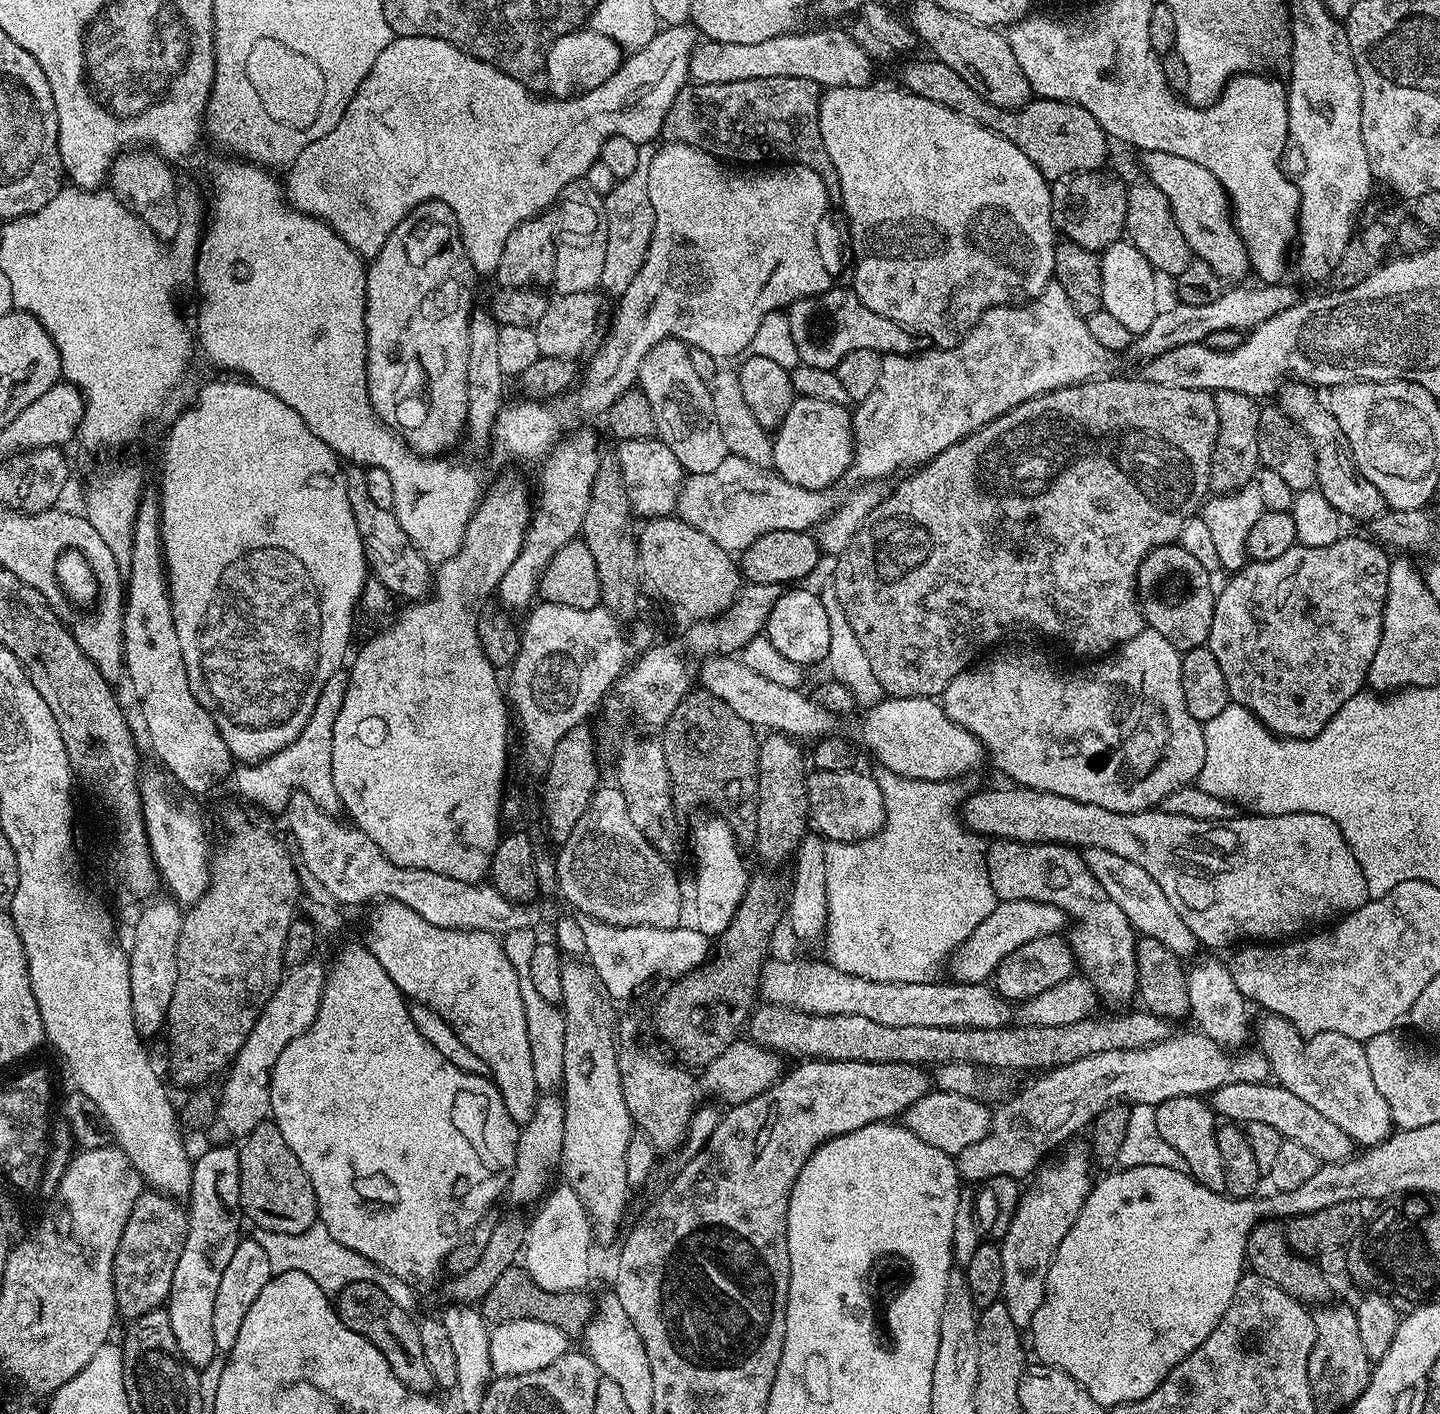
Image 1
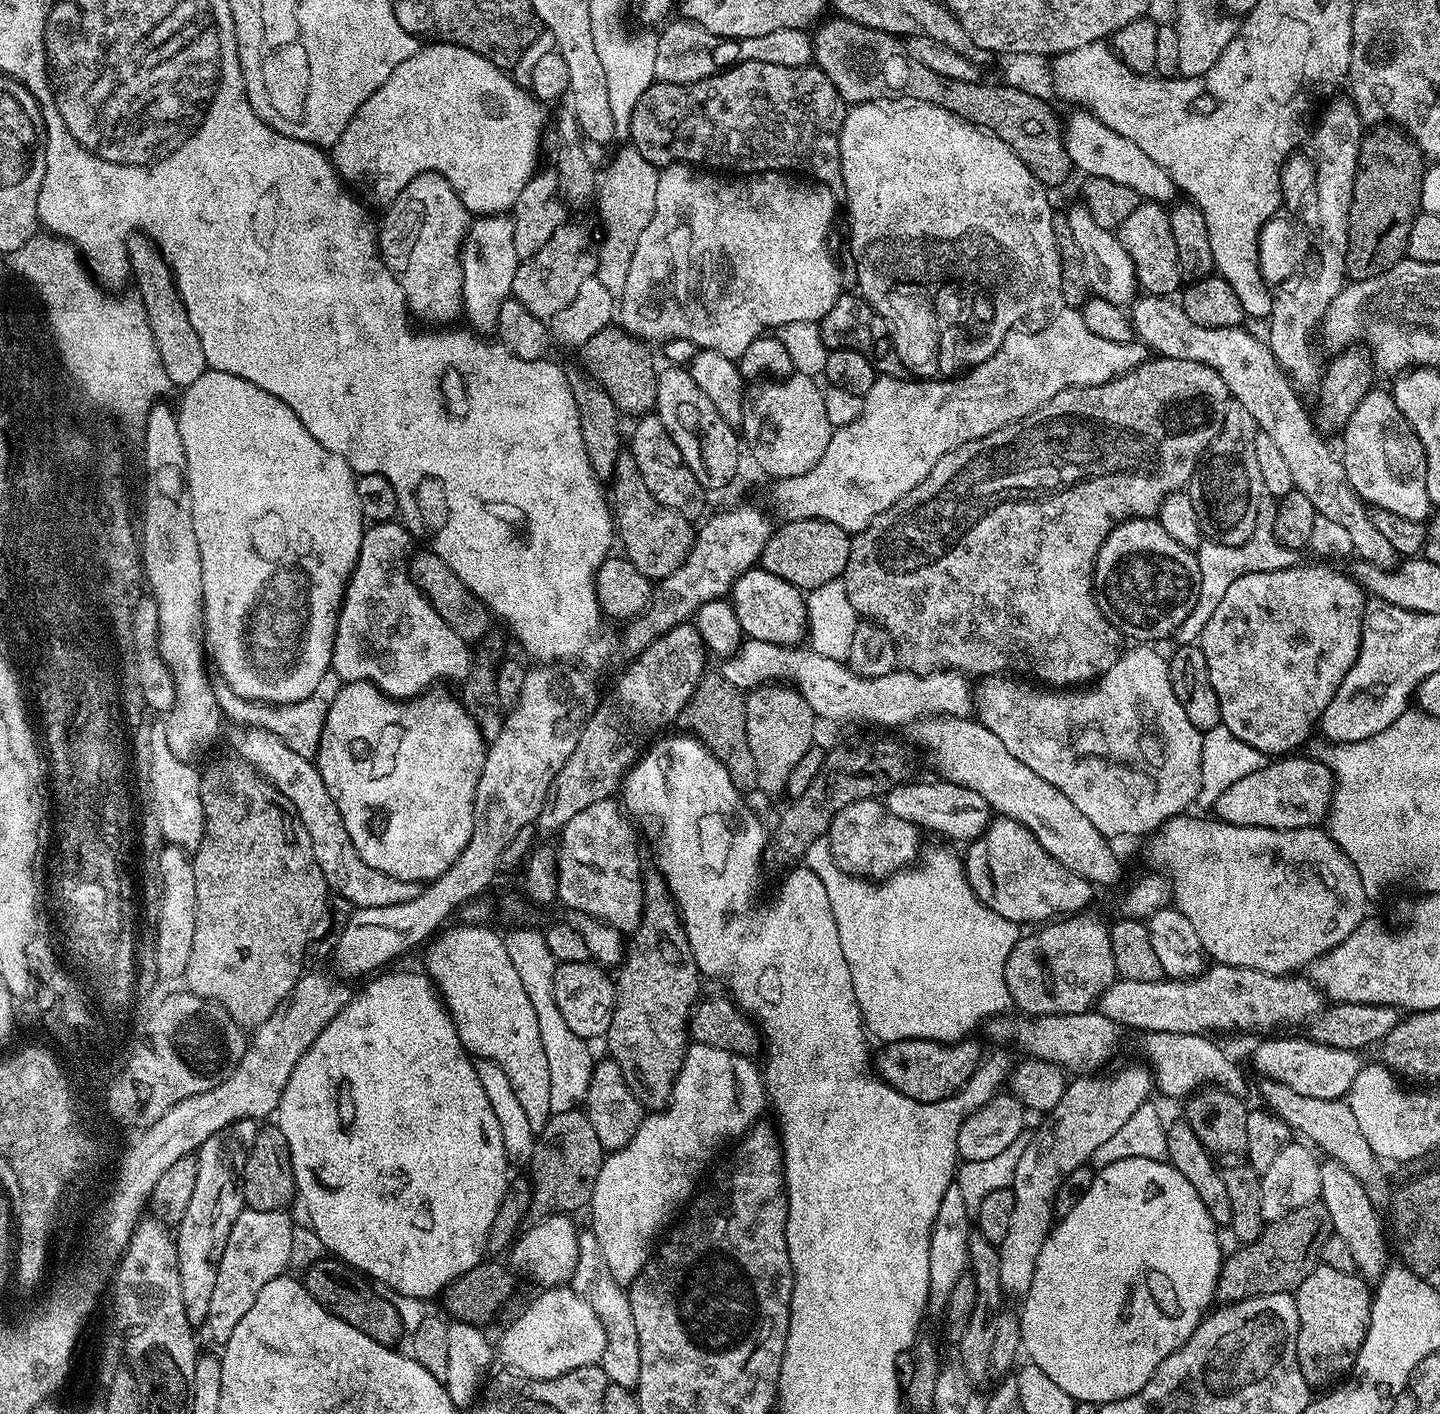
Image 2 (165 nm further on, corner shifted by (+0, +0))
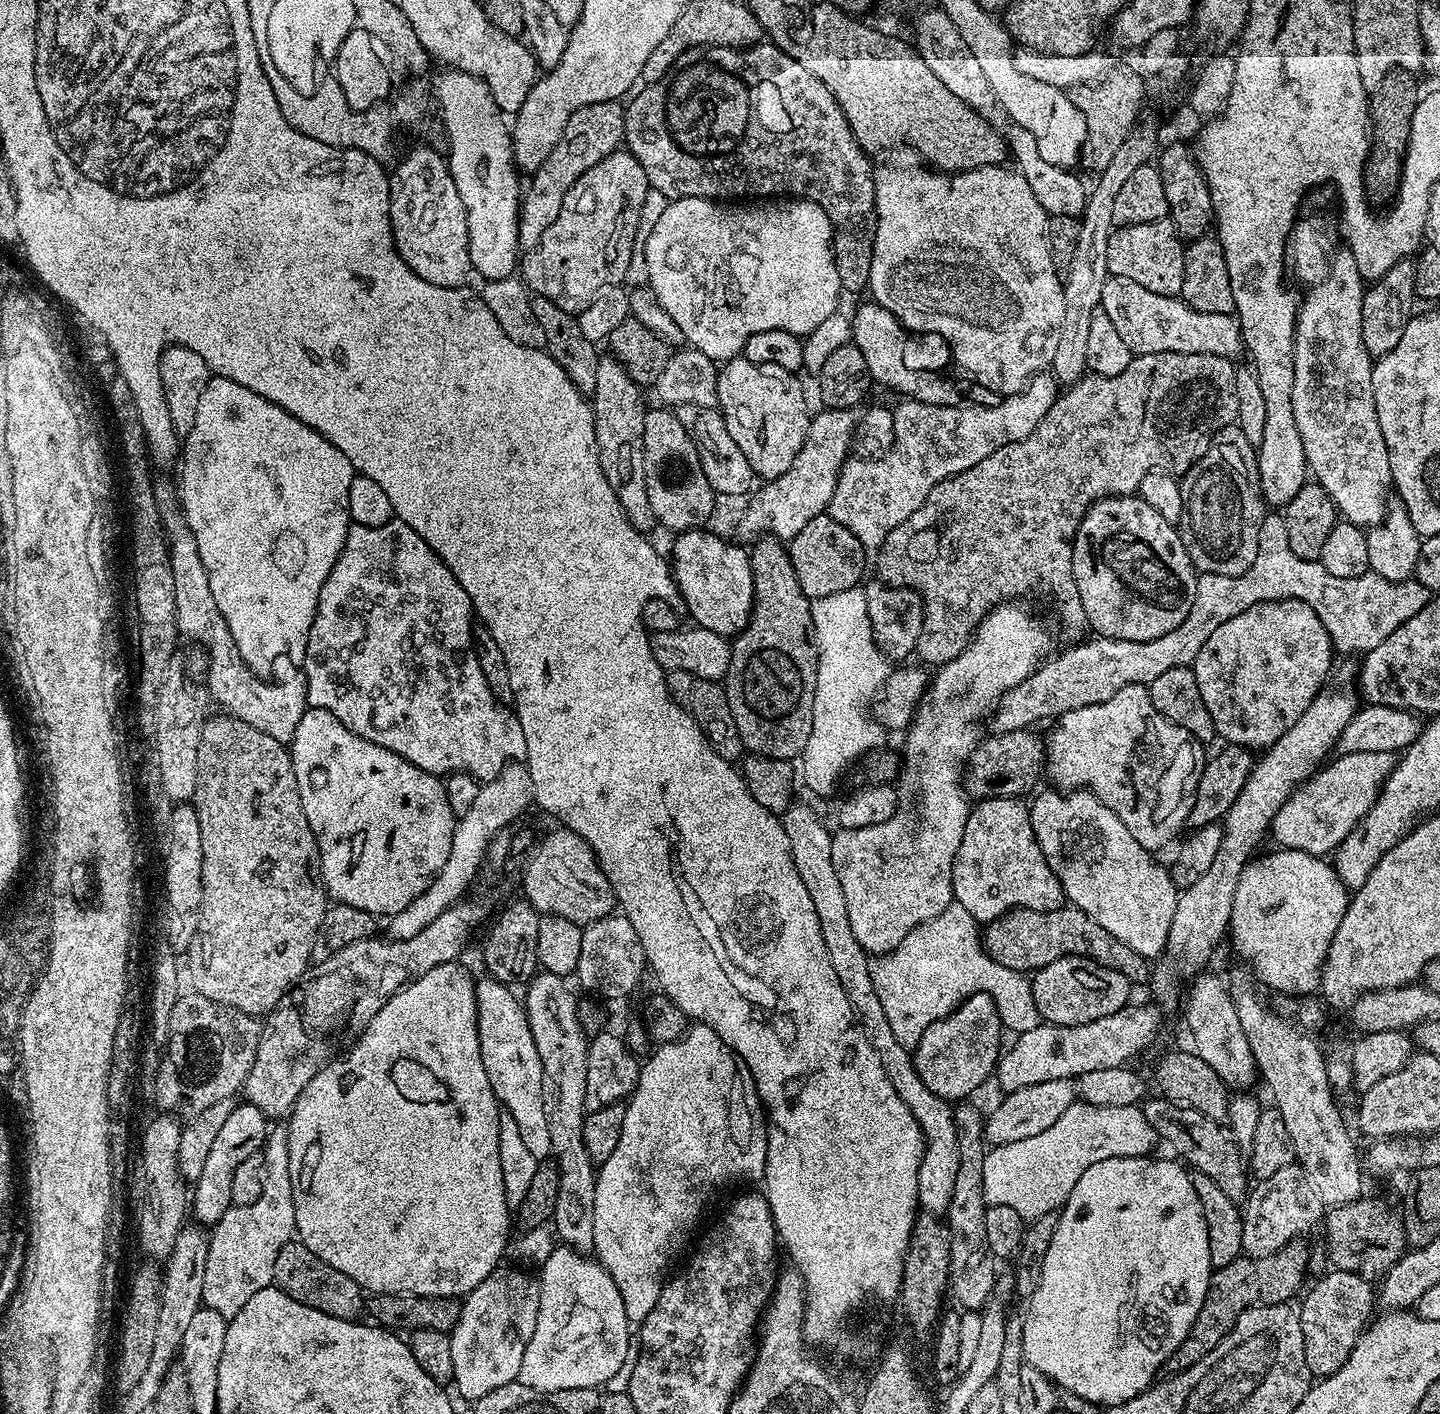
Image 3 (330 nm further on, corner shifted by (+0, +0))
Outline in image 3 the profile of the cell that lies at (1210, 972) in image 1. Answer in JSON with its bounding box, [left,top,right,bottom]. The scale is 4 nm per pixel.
[1028,790,1178,958]

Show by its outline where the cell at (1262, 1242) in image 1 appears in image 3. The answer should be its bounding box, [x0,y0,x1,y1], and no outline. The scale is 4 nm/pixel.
[1143,1098,1250,1205]

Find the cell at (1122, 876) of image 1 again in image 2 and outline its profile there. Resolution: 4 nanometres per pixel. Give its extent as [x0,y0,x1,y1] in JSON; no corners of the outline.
[916,714,1120,886]

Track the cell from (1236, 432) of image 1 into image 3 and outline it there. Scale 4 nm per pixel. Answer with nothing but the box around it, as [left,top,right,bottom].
[1182,426,1266,575]

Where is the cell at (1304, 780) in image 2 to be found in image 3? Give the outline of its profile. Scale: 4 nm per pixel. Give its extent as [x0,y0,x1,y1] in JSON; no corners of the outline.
[1270,752,1398,857]

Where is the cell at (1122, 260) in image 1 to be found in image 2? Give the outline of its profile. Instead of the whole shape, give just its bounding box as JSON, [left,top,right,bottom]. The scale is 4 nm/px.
[1066,202,1139,306]

